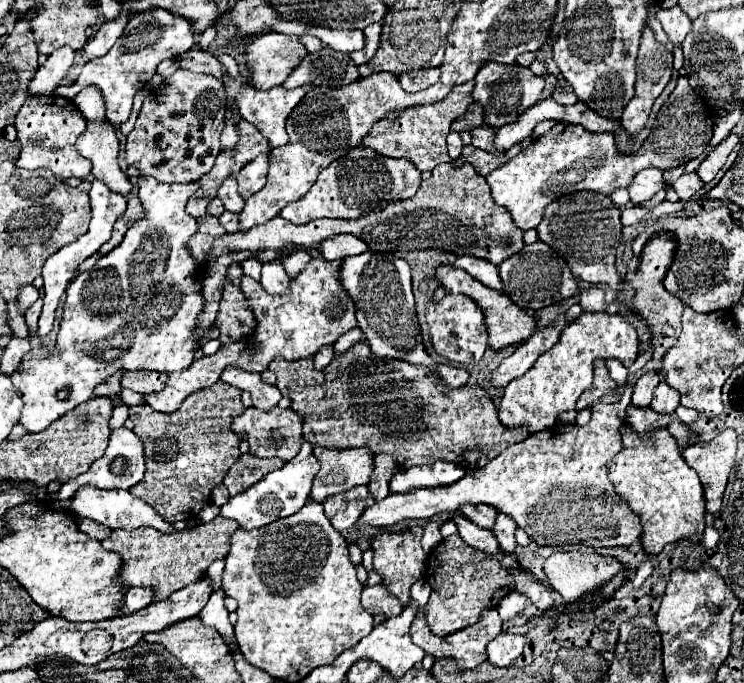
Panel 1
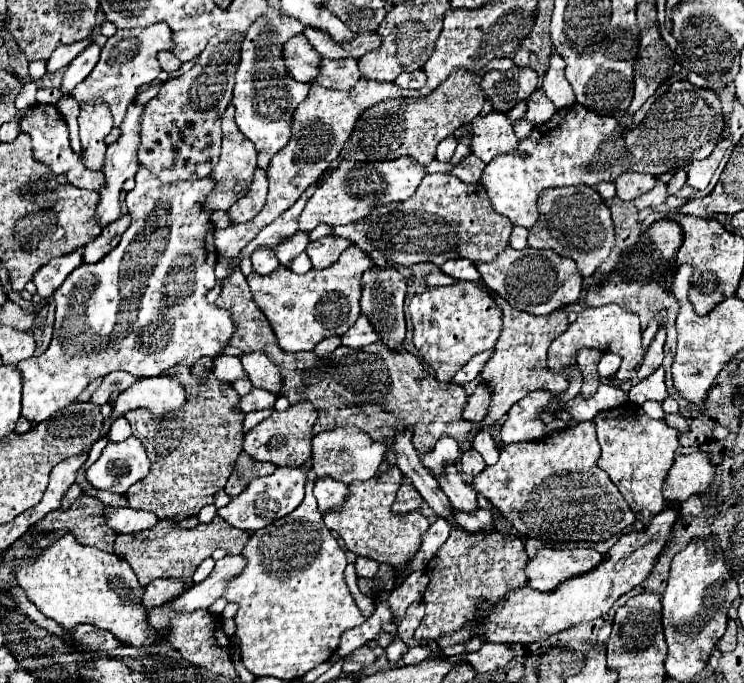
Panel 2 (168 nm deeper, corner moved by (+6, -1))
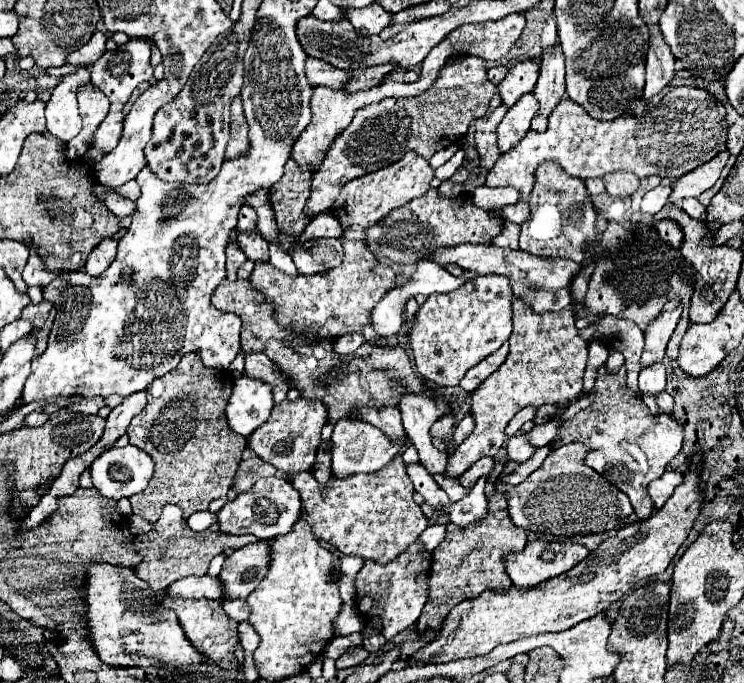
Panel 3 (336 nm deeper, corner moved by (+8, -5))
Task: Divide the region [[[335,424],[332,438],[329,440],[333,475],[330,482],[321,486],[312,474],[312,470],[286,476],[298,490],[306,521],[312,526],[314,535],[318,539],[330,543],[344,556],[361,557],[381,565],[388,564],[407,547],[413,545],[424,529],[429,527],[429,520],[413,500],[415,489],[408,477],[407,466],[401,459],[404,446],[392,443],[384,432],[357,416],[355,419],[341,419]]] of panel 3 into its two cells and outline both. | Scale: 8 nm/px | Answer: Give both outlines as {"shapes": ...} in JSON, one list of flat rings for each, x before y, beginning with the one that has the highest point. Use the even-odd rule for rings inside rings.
{"shapes":[[[357,416,355,419,341,419,335,424,332,438,329,440,330,453,332,453,331,470,335,479,344,479,355,474,376,473,404,450,404,446,392,443,384,432]],[[401,454,392,458,387,465,384,465,376,473,355,474,344,479,335,479,334,476,325,486,321,486,311,471,302,471,286,475,302,500,303,513,306,521,312,526,314,535,330,543,344,556,361,557,364,560,375,561,385,565,394,561,398,555,407,547,415,543,417,537,429,527,429,520,424,516,421,507,413,500,415,493,412,480,408,477,407,466,401,459]]]}

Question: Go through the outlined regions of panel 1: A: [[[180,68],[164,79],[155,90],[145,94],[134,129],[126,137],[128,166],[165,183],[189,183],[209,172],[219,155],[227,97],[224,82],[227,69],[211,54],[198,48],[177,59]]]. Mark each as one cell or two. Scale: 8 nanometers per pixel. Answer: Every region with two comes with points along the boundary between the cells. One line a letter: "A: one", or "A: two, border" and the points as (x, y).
A: two, border (180, 68), (212, 75), (223, 82)

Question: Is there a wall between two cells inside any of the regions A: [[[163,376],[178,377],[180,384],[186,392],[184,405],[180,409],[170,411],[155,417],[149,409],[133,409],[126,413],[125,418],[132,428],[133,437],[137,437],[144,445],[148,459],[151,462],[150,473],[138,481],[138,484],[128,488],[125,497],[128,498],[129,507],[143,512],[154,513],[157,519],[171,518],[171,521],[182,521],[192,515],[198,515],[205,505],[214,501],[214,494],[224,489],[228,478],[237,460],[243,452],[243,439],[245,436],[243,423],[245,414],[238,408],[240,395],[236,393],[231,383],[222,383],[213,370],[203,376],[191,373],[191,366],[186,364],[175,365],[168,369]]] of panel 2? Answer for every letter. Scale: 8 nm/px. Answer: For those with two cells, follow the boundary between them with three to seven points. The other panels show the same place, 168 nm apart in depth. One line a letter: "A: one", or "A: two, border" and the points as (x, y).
A: one

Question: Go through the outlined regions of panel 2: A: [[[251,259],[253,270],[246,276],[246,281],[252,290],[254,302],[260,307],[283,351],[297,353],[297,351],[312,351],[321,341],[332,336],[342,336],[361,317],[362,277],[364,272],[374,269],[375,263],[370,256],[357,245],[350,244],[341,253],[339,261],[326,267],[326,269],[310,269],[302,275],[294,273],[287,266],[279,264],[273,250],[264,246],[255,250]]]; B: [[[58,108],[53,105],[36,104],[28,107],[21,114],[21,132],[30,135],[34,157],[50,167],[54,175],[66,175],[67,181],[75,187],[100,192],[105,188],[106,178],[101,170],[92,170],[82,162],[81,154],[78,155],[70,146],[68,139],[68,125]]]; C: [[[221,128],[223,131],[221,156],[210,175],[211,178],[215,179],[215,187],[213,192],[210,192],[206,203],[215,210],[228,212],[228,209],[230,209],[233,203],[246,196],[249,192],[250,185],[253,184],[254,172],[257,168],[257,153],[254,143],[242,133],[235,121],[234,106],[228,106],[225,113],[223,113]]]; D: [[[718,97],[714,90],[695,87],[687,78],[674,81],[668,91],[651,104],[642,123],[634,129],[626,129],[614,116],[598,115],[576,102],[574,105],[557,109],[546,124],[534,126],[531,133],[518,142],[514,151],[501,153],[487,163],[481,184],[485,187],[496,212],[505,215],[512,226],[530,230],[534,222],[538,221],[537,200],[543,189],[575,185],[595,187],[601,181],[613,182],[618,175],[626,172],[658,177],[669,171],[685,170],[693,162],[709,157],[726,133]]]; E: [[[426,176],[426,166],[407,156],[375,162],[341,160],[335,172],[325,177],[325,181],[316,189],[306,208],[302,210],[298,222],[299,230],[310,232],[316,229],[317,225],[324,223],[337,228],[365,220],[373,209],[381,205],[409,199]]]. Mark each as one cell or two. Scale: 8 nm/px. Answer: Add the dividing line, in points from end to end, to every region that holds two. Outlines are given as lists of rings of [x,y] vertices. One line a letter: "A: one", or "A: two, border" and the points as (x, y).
A: two, border (279, 264), (265, 274), (252, 270)
B: one
C: one
D: one
E: one

